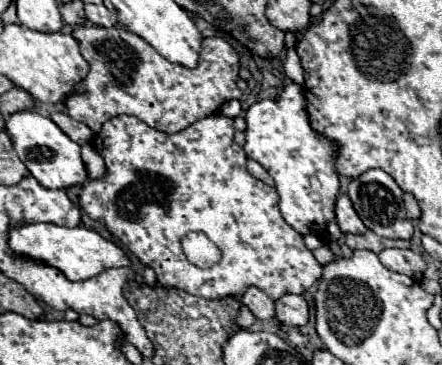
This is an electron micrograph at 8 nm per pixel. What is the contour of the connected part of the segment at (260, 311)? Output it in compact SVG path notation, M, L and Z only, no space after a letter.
M249 287L241 295L241 303L247 305L257 319L271 319L271 317L275 317L275 303L273 303L273 299L267 293L263 293L261 289L257 289L257 287Z

